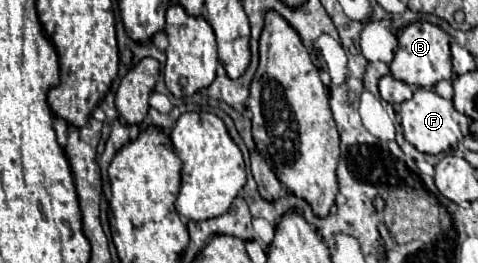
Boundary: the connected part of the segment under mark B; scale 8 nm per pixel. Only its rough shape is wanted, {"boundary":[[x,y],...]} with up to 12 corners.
{"boundary":[[431,22],[399,34],[391,74],[423,88],[453,76],[449,36]]}

